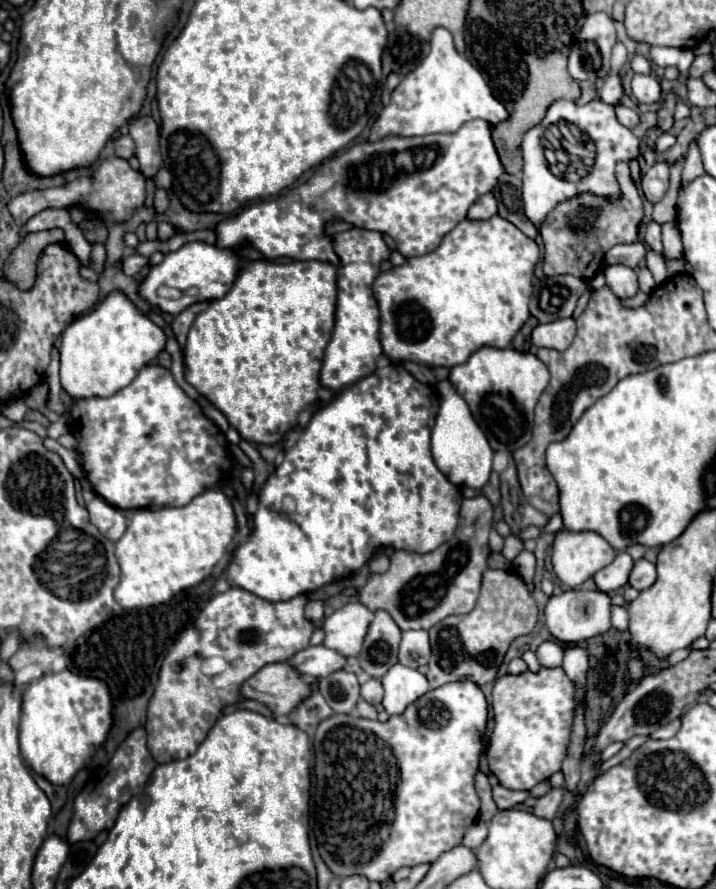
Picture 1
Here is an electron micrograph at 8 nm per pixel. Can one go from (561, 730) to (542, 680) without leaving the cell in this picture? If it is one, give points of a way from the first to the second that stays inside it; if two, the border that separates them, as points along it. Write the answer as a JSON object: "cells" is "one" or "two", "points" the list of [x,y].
{"cells":"one","points":[[554,714],[555,689]]}

